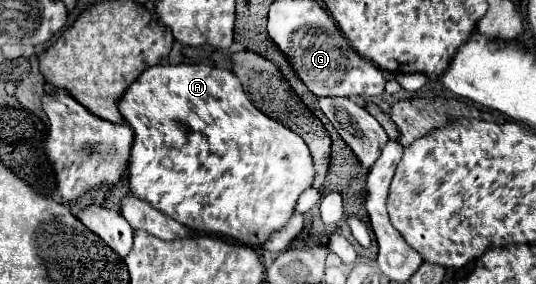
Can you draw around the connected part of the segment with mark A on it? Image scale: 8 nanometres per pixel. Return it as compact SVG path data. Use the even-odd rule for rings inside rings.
M178 64L178 65L154 65L150 69L146 69L124 93L124 97L118 103L126 123L132 127L134 131L134 145L132 145L132 153L130 153L130 167L128 167L128 183L130 183L130 193L138 199L148 201L152 207L156 207L158 211L170 215L172 219L180 221L182 225L186 225L188 229L196 231L196 233L206 233L206 235L224 235L224 237L232 237L244 245L262 245L274 231L282 229L290 215L294 213L296 207L296 199L300 197L300 193L308 187L312 187L312 179L314 179L314 167L312 167L312 157L308 151L308 145L302 141L300 135L296 135L294 131L286 129L284 125L276 123L274 119L266 117L264 113L260 113L246 97L238 77L228 71L228 69L218 69L218 67L208 67L206 64Z

